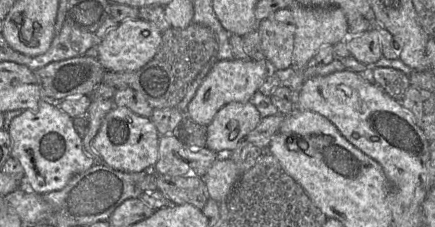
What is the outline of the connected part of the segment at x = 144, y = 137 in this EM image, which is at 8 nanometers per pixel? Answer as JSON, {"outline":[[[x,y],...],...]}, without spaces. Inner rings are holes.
{"outline":[[[114,107],[104,117],[92,148],[100,155],[103,163],[123,172],[141,172],[154,166],[158,160],[160,134],[148,117],[142,117],[127,107]]]}

